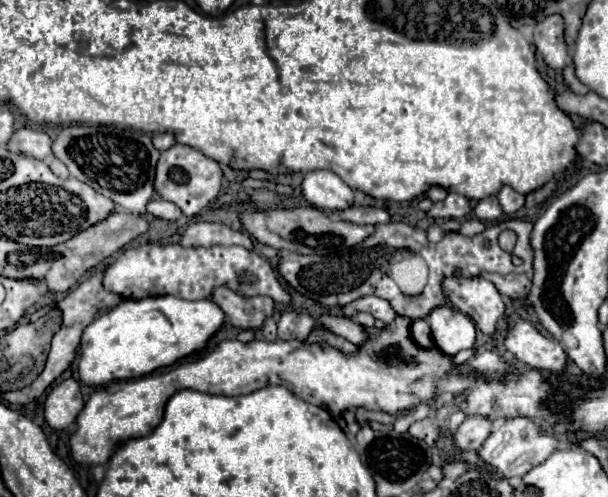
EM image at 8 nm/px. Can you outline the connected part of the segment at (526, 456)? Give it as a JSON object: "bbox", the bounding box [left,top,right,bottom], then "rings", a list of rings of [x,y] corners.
{"bbox":[478,417,558,477],"rings":[[[524,417],[498,421],[486,441],[488,443],[484,443],[482,449],[478,451],[480,459],[486,465],[500,471],[504,477],[516,477],[516,475],[524,477],[532,467],[544,463],[544,459],[548,459],[548,455],[552,455],[558,449],[558,439],[552,433],[540,431],[540,425],[534,419],[524,419]]]}

